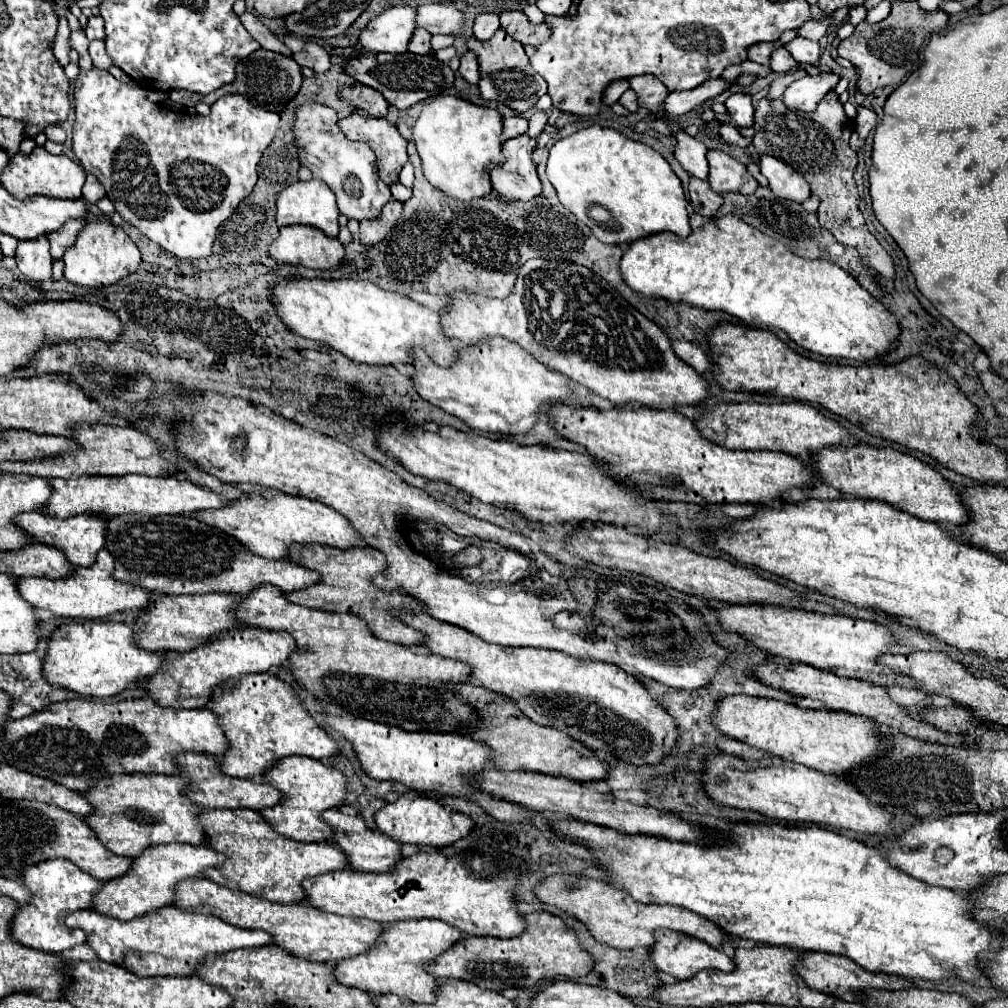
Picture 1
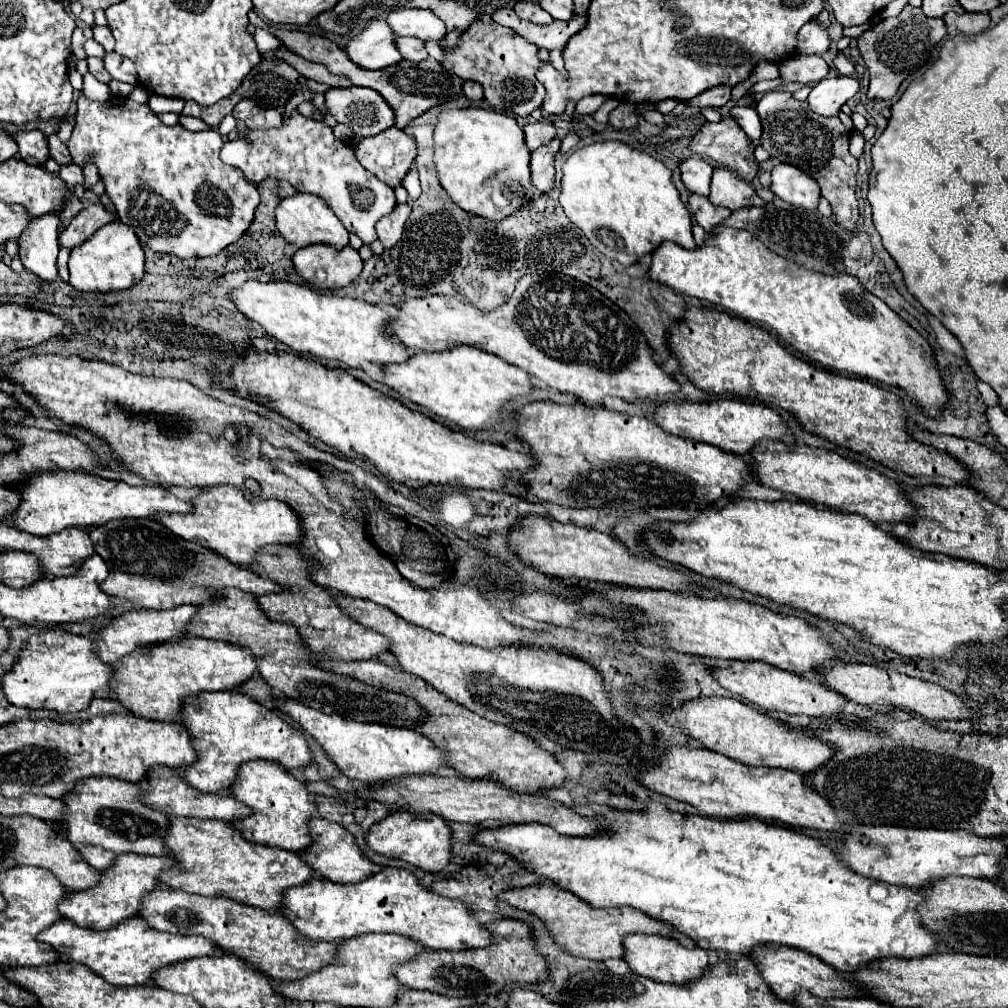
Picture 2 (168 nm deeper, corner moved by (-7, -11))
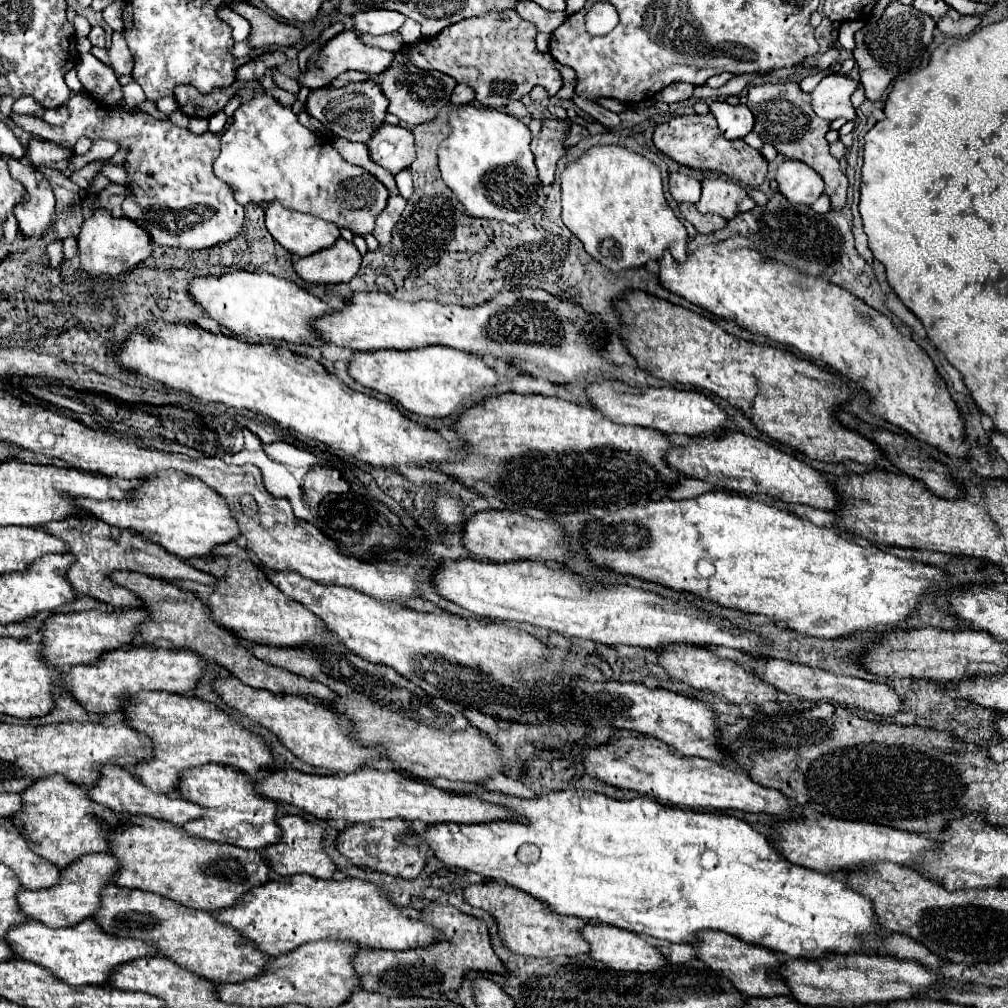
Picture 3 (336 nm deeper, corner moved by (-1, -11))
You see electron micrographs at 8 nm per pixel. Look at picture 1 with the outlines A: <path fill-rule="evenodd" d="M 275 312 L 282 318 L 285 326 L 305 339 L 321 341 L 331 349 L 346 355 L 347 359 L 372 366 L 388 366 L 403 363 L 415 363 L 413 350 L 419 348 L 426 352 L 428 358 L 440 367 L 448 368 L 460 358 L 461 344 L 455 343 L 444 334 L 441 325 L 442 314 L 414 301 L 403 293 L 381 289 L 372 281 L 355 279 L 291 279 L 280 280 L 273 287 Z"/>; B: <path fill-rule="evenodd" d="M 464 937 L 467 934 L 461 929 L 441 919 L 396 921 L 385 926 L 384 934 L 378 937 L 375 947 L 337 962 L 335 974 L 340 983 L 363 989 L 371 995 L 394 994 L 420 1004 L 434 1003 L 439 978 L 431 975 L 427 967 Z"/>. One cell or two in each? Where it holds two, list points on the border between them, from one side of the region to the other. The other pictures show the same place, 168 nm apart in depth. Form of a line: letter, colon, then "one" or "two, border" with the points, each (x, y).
A: one
B: one

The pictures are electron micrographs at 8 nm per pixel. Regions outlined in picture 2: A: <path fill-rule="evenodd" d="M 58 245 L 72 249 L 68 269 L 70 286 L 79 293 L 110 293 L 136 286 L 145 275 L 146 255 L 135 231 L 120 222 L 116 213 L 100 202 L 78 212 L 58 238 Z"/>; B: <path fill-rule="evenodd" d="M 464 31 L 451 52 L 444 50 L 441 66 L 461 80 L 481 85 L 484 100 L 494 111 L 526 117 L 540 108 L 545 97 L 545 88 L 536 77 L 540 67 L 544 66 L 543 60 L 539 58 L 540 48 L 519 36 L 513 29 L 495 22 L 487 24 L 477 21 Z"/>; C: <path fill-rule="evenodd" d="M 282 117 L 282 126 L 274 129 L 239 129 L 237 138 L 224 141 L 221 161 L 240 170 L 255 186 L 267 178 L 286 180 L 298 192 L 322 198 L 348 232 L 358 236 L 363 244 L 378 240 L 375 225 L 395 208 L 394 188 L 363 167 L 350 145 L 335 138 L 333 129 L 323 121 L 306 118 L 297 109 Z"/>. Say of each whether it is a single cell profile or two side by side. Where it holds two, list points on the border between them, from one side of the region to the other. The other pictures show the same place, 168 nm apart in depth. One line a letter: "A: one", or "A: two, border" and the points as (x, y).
A: two, border (117, 219), (102, 225), (72, 249)
B: one
C: one

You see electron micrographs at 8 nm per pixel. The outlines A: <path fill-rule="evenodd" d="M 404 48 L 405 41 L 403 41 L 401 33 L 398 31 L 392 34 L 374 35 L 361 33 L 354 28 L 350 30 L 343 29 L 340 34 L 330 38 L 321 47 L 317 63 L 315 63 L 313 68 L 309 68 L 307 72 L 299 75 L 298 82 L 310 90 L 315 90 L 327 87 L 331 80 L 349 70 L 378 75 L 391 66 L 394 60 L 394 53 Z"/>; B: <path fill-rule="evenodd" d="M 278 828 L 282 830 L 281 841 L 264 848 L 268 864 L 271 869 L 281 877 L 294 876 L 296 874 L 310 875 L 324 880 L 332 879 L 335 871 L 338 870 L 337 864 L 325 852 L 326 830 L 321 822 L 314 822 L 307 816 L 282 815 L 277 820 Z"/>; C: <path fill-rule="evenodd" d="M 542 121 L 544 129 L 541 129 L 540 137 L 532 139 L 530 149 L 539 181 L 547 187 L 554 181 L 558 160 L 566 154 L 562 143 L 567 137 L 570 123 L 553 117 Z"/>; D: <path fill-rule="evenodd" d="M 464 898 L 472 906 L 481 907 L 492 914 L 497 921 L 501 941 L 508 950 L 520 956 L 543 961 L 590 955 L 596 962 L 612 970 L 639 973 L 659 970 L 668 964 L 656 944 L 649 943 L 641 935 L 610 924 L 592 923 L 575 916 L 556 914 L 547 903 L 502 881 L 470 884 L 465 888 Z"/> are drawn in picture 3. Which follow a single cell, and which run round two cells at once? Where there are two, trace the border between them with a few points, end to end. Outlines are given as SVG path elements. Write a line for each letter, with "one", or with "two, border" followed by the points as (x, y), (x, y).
A: two, border (362, 33), (360, 37), (364, 43), (393, 53)
B: one
C: one
D: two, border (591, 922), (581, 931), (582, 936), (590, 945), (589, 954)

